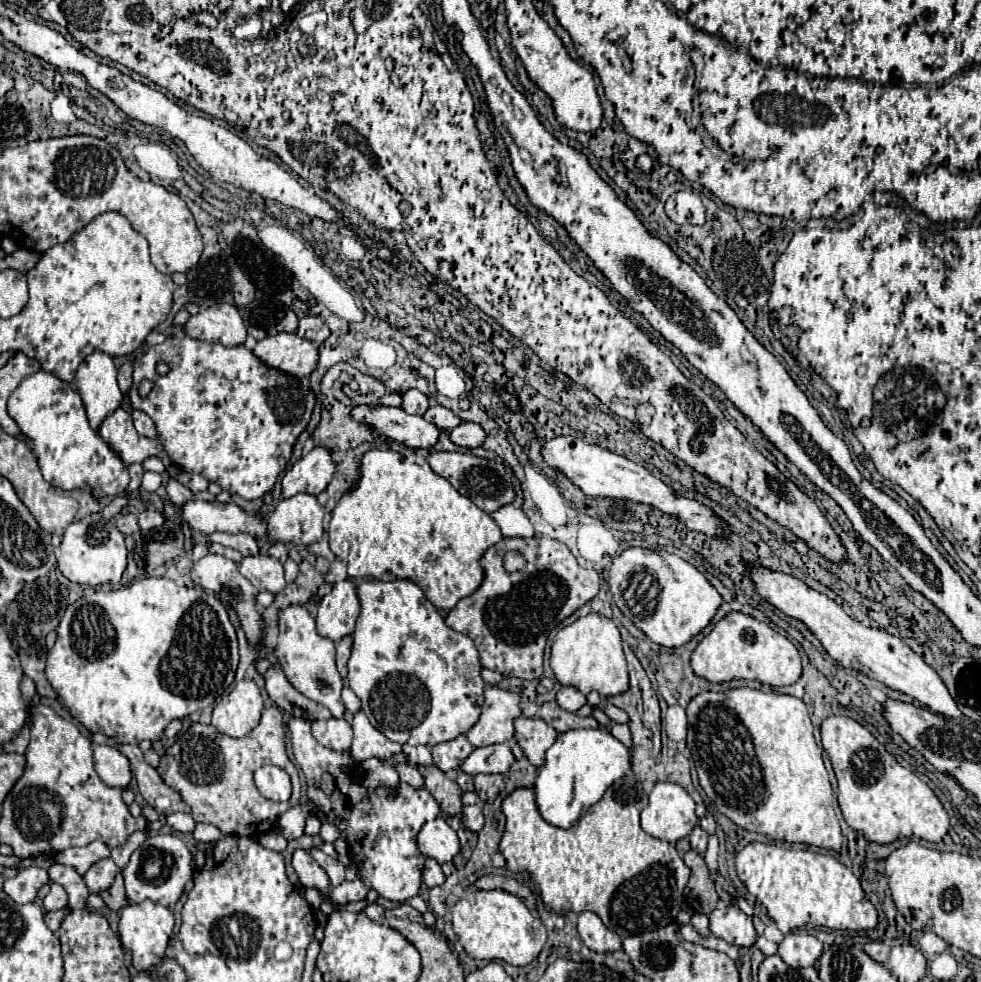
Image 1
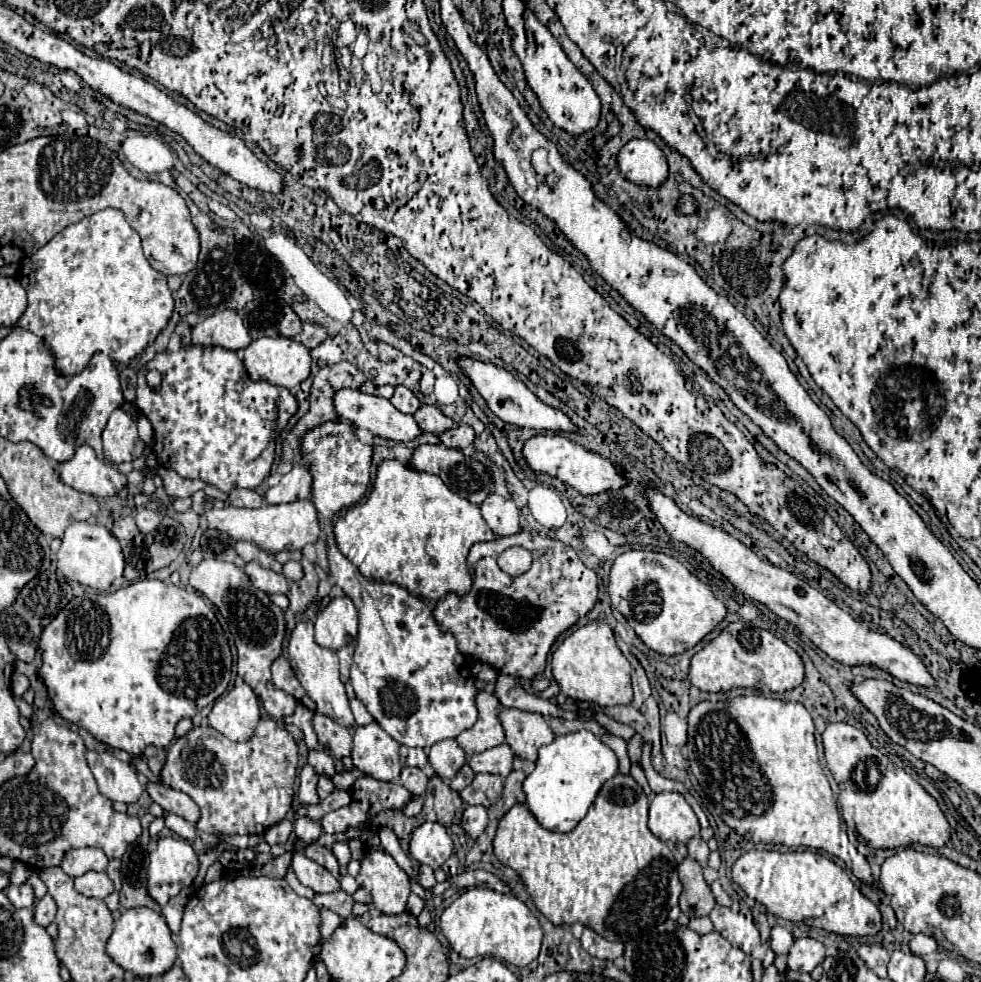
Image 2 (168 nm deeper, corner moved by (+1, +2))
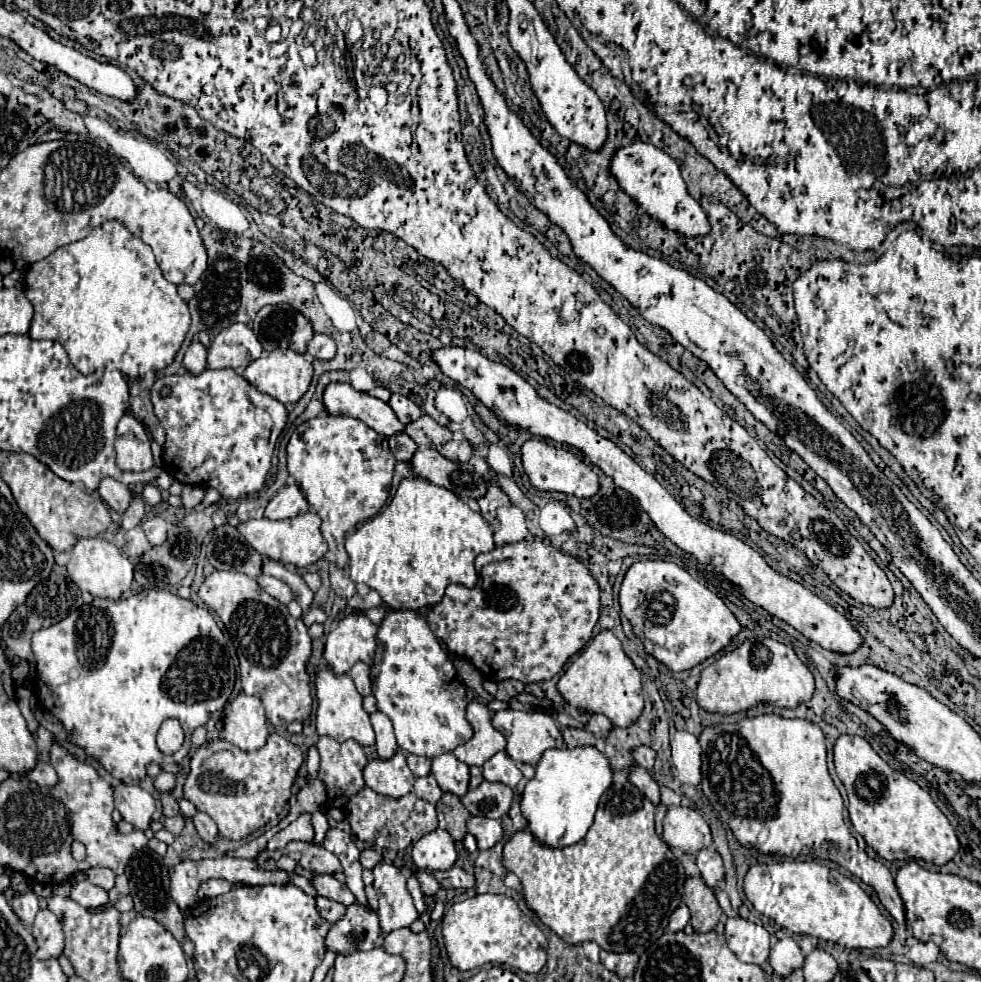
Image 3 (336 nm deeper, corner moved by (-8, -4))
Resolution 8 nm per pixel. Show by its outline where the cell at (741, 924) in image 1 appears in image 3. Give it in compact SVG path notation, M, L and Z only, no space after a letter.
M741 916L725 920L725 938L741 962L763 964L769 958L769 932Z

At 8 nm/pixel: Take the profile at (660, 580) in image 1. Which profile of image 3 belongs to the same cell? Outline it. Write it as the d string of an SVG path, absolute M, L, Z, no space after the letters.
M635 562L623 578L619 604L645 650L675 672L689 670L717 654L741 630L741 624L725 602L673 562Z

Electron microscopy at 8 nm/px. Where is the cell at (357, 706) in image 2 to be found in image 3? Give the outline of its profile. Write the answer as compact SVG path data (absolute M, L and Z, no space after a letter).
M373 712L371 714L371 724L373 724L373 730L375 730L377 756L379 758L393 756L393 752L397 750L397 742L395 742L391 720L385 714L381 714L381 712Z

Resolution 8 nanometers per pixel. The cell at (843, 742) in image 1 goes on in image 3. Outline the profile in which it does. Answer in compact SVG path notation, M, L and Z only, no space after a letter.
M849 734L837 738L835 770L847 790L849 818L855 830L881 858L889 862L901 858L921 858L941 866L957 854L957 834L945 814L941 814L937 804L931 800L929 792L901 772L895 772L879 758L865 738Z

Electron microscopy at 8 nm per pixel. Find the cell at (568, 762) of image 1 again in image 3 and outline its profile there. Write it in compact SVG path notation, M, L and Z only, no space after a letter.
M577 746L573 750L555 748L543 752L543 758L535 768L535 776L527 782L521 798L521 812L527 818L527 828L535 834L535 838L539 838L543 844L553 848L577 844L579 840L585 838L587 830L591 828L599 798L611 786L611 782L613 782L613 768L609 764L609 758L593 746Z

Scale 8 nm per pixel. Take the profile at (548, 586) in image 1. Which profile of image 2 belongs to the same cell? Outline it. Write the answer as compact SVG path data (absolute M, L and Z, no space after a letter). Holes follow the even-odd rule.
M522 530L492 542L474 544L468 554L468 564L472 570L472 590L464 596L448 592L432 610L432 618L442 632L450 632L456 638L458 650L464 656L480 660L500 674L514 678L534 678L542 674L556 638L596 604L596 572L582 564L572 546L548 536L532 536ZM516 544L530 550L534 562L528 572L512 578L500 570L496 558Z

